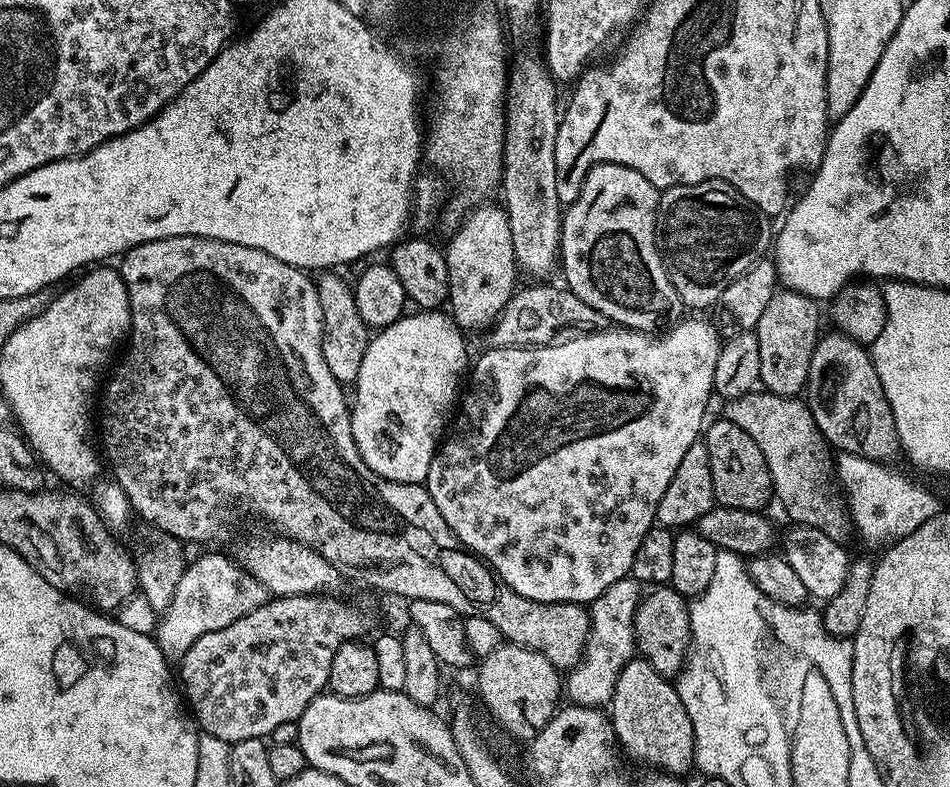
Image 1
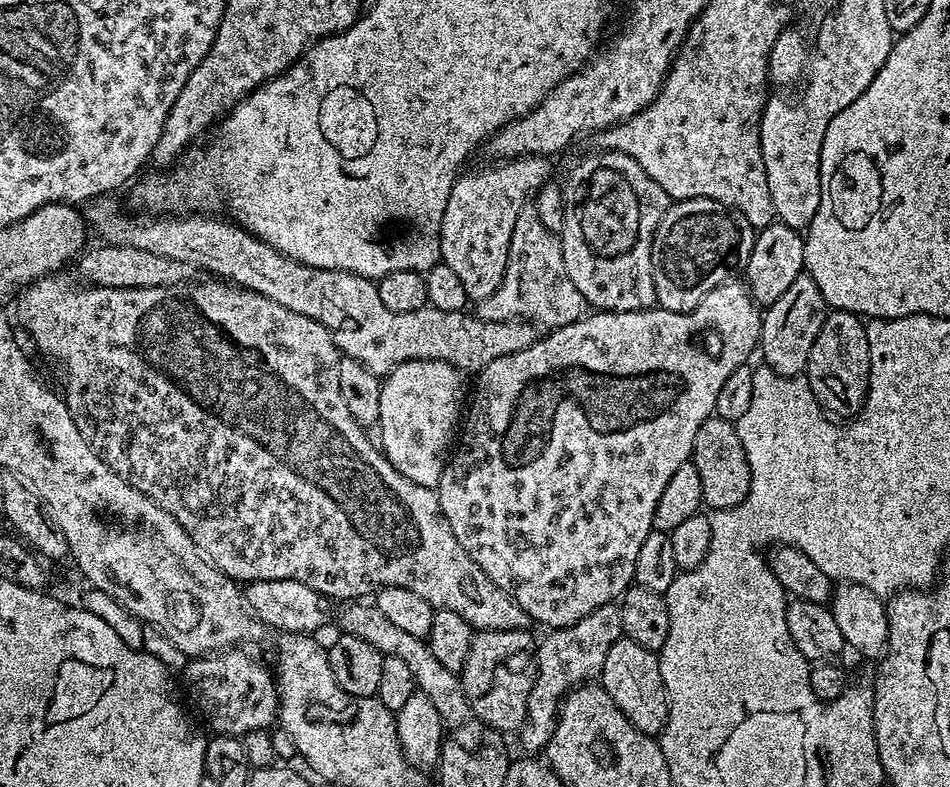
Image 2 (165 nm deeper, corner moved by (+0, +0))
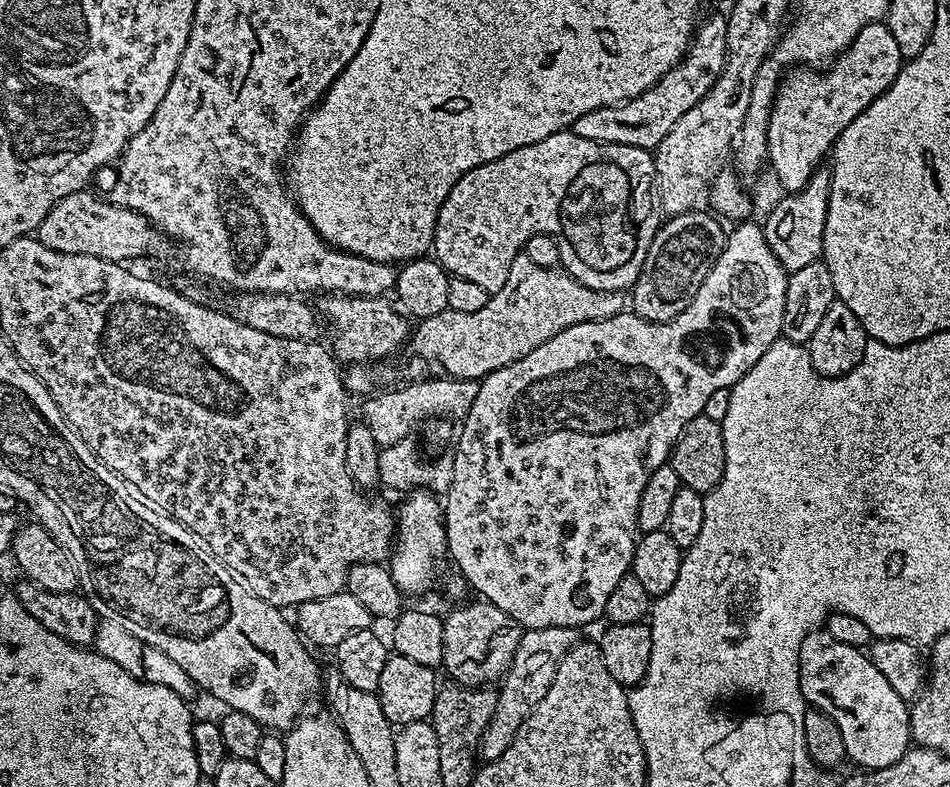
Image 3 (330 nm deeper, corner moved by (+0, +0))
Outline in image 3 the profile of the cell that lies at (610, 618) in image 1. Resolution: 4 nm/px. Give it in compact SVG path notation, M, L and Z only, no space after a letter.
M566 626L530 628L521 635L512 665L504 673L502 683L499 685L496 709L490 718L487 730L480 738L478 752L485 761L498 758L506 751L506 746L514 742L514 734L518 734L518 726L522 726L522 722L532 713L534 706L542 702L546 690L550 690L550 682L554 682L554 674L562 658L577 642L577 629Z

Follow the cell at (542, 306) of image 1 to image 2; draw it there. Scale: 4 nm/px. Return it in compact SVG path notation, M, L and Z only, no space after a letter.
M112 198L97 199L91 208L91 231L93 228L103 243L134 246L134 250L150 250L150 254L186 262L196 270L205 268L205 273L213 277L238 288L249 288L296 314L306 314L306 318L326 326L337 349L347 359L362 362L366 370L381 378L407 360L441 360L453 364L461 373L478 374L494 358L518 354L518 350L526 350L538 339L537 325L526 320L490 322L476 314L467 316L464 310L447 312L431 306L406 314L386 310L373 281L353 272L315 268L291 260L228 218L215 220L212 214L156 214L148 218L152 220L131 220L120 212Z

